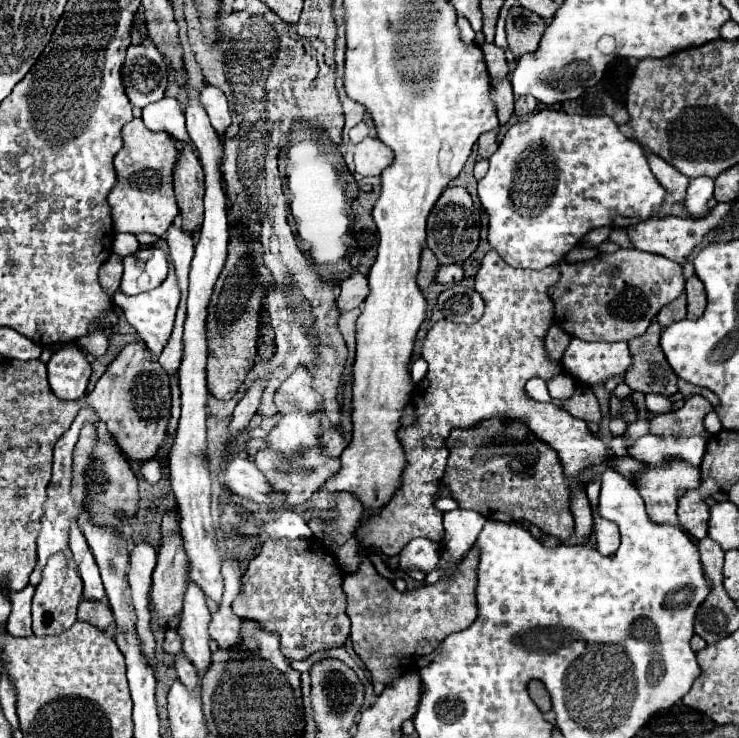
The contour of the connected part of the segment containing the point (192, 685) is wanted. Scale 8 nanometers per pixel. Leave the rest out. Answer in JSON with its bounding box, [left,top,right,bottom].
[176,653,200,689]

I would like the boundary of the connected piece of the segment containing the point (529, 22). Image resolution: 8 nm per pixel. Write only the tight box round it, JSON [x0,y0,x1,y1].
[506,7,546,57]

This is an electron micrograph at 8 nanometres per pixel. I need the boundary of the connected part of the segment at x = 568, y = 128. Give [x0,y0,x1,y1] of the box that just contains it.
[478,109,666,269]

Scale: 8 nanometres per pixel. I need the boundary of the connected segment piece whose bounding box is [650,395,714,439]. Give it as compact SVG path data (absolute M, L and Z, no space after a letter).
M694 395L694 397L686 399L682 409L652 417L650 433L652 435L664 435L664 437L668 437L668 435L674 435L674 437L704 435L708 439L710 435L704 429L704 417L712 409L714 407L710 405L708 399L704 399L702 395Z

